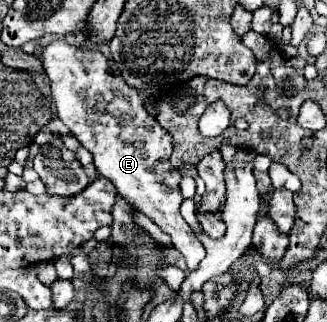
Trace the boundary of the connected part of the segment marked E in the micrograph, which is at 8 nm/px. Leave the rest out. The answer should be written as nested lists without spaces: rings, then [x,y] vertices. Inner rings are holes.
[[[56,39],[42,47],[42,65],[52,85],[52,97],[60,121],[94,155],[96,171],[108,177],[118,195],[136,211],[152,219],[174,241],[190,269],[204,259],[204,247],[180,215],[180,169],[172,167],[172,135],[148,113],[140,93],[120,73],[110,71],[110,61],[100,53],[86,53],[82,47]]]

